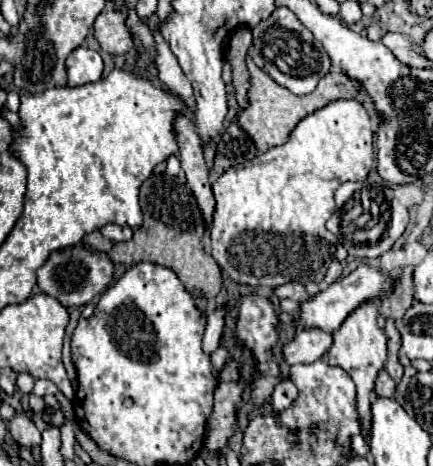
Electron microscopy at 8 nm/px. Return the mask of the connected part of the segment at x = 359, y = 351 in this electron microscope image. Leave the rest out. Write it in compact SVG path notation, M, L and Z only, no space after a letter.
M380 300L362 302L334 332L334 342L328 350L328 364L344 368L358 388L358 414L360 422L370 422L370 398L374 390L374 380L386 362L386 334L378 326L378 304Z

